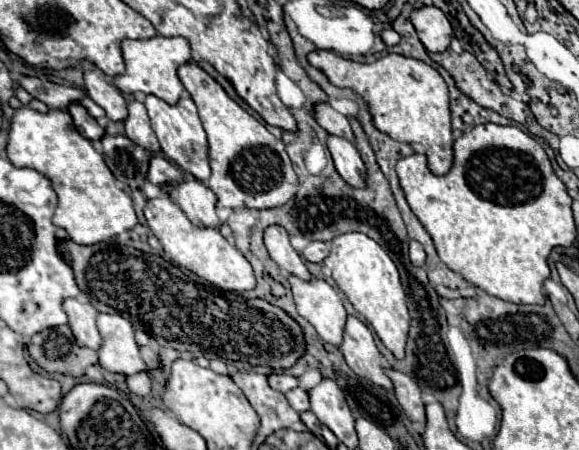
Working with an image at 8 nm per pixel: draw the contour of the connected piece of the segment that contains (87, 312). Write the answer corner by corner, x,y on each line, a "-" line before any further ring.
67,298
63,302
63,310
69,316
69,328
73,330
75,342
79,346
99,350
101,334
99,334
97,324
95,324
95,318
99,312
91,304
81,304
75,298

